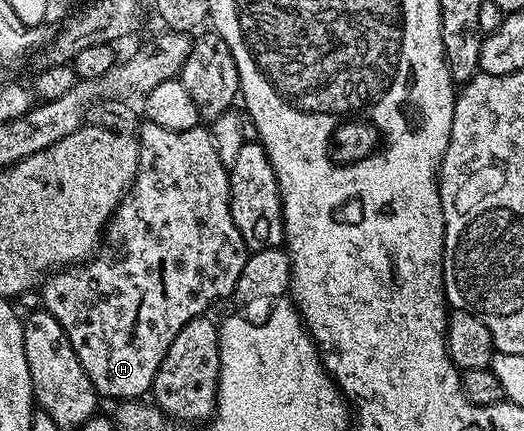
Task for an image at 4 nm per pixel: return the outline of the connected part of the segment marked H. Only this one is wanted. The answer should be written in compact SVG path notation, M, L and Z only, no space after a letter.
M143 121L136 131L136 137L138 139L136 176L126 195L122 198L122 203L106 223L104 241L99 245L96 253L86 261L51 273L40 286L40 291L42 290L41 305L49 314L56 316L60 328L64 328L84 372L88 372L88 380L92 380L94 391L102 400L106 400L106 398L138 400L151 393L154 377L160 368L160 360L164 360L172 340L176 340L176 332L180 332L180 328L184 328L184 324L188 324L188 320L203 317L209 311L206 309L213 302L218 302L221 298L226 297L229 299L233 295L234 289L238 287L240 272L244 272L248 253L244 240L232 220L230 175L227 167L222 165L220 156L216 156L216 144L212 140L209 129L205 125L199 124L184 132L172 132L172 128L160 128L160 124Z

